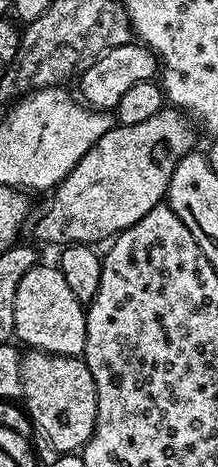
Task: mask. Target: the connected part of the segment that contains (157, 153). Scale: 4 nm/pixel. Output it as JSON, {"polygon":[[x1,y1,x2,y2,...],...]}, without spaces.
{"polygon":[[164,107,144,123,115,124,104,135,100,135,100,139,96,139,96,143,76,163,71,173,52,189,50,202,38,217,39,239,57,247,89,245,102,240,105,242,132,227,132,223,140,223,140,219,144,219,152,207,166,201,168,183,176,163,195,148,194,133,196,129,191,118,173,107]]}

